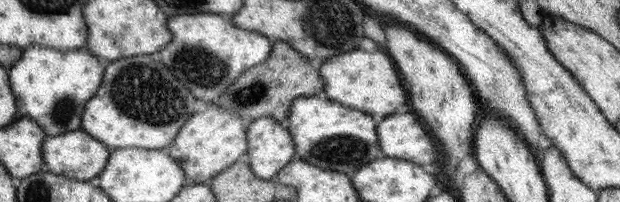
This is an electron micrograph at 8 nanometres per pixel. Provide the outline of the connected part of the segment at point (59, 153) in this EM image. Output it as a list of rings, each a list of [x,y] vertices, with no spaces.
[[[83,129],[55,137],[47,136],[43,147],[43,161],[46,161],[43,171],[58,173],[78,181],[95,181],[99,173],[106,169],[110,155],[111,151],[104,143],[92,138]]]

